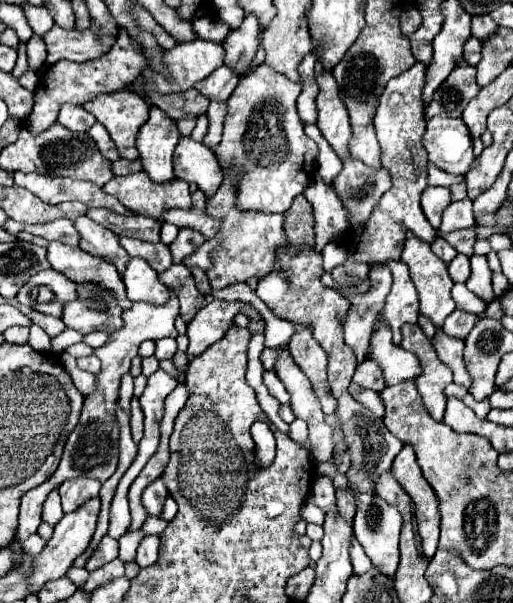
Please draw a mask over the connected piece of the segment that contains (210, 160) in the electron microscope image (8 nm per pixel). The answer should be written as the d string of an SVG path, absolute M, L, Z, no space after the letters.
M193 138L179 140L175 170L177 178L195 182L199 190L207 194L207 198L211 198L211 194L215 194L215 190L219 190L223 182L223 170L213 150L205 148L201 142L195 142Z

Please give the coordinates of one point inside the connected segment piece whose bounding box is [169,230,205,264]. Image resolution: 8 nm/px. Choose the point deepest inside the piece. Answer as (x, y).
(188, 241)

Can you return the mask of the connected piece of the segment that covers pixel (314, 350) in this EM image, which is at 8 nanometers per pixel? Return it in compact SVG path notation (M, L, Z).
M299 324L293 326L295 326L295 334L291 336L289 342L291 354L295 362L299 362L299 368L311 380L313 392L319 398L323 412L333 414L337 400L333 398L327 384L327 356L319 346L319 342L315 342L315 338L311 336L311 326L299 326Z

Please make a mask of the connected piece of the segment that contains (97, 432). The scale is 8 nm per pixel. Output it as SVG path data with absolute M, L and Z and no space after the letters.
M171 290L171 300L163 306L153 306L153 304L145 304L145 302L135 302L129 310L123 312L123 328L119 328L117 332L113 332L107 340L107 344L95 348L95 356L101 361L101 370L96 375L96 390L93 394L85 396L83 402L83 410L81 410L81 418L79 424L75 426L75 430L69 434L65 448L63 448L63 456L61 462L55 470L55 474L51 478L47 478L47 482L43 482L37 488L31 488L23 500L21 500L21 512L19 512L19 528L17 528L17 540L23 542L27 540L31 534L37 532L37 526L41 524L41 506L45 502L45 498L49 496L51 490L57 488L57 484L71 480L71 478L99 478L99 482L105 482L119 464L119 422L117 422L117 436L113 438L113 426L115 426L115 402L119 400L119 382L121 376L129 372L131 360L137 356L137 348L143 340L159 340L165 336L177 338L177 330L175 330L175 318L179 316L179 302L177 302L177 294Z

